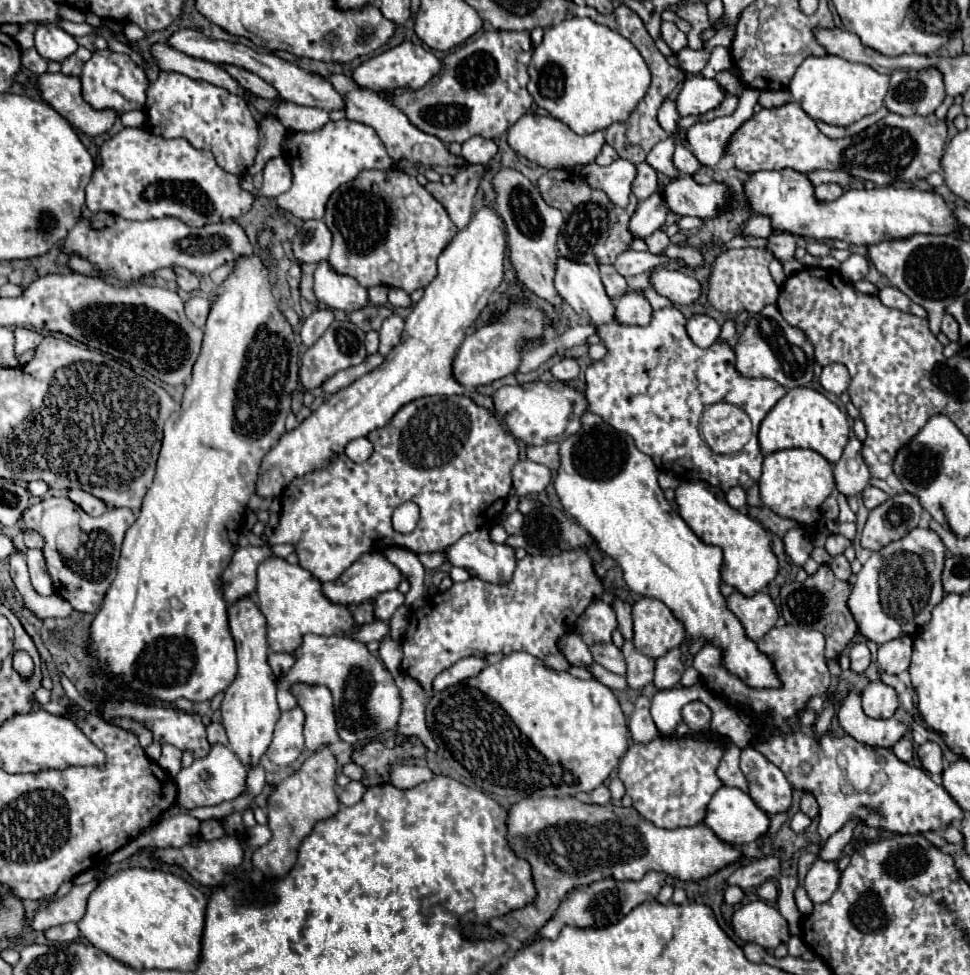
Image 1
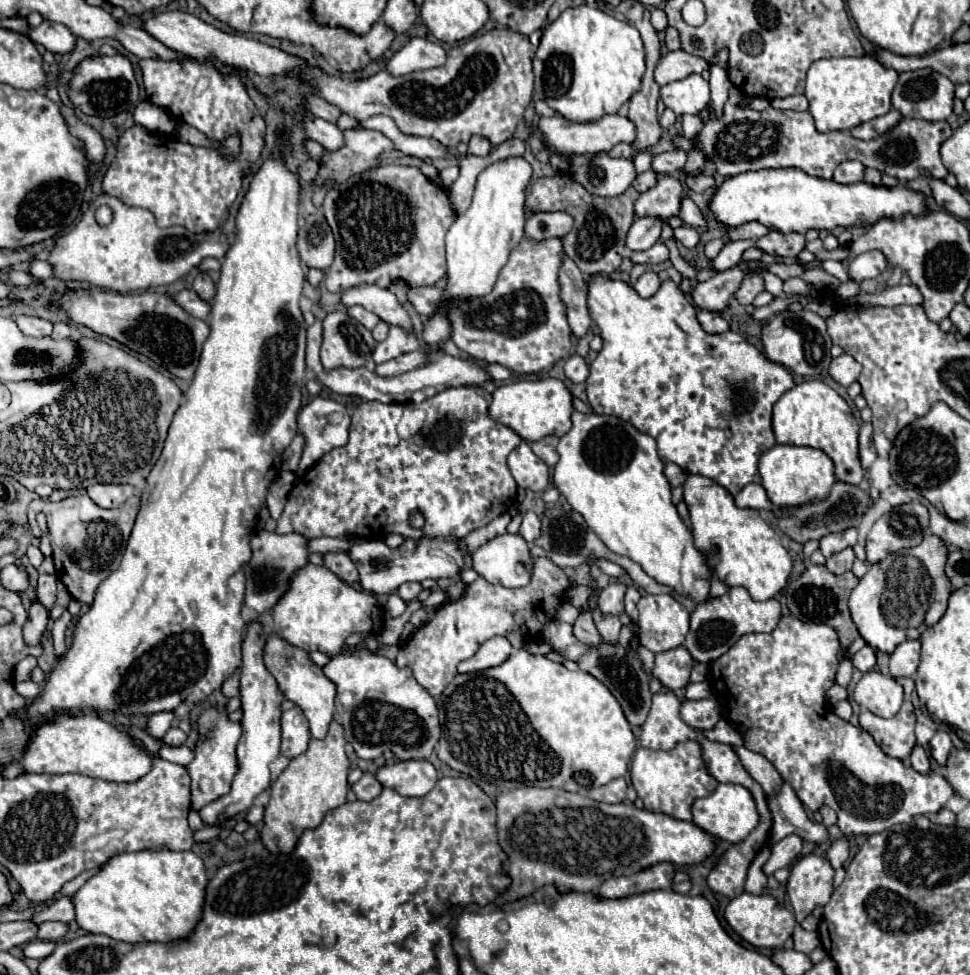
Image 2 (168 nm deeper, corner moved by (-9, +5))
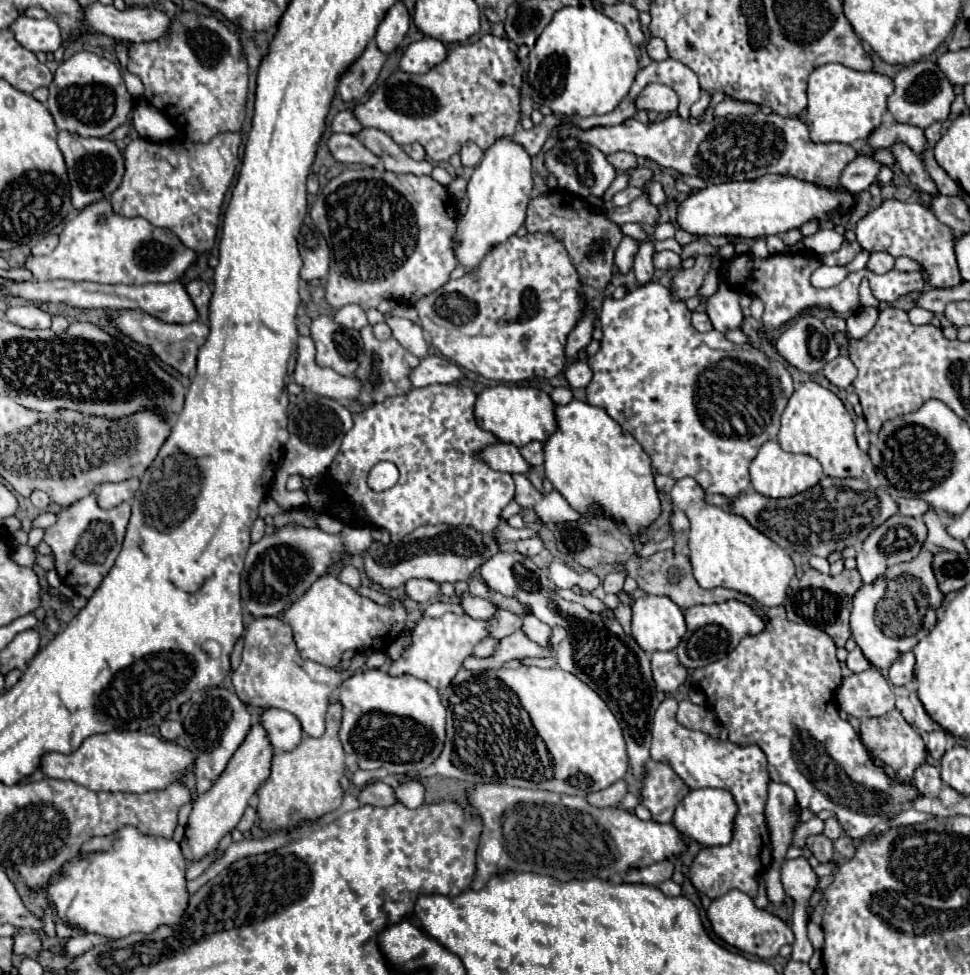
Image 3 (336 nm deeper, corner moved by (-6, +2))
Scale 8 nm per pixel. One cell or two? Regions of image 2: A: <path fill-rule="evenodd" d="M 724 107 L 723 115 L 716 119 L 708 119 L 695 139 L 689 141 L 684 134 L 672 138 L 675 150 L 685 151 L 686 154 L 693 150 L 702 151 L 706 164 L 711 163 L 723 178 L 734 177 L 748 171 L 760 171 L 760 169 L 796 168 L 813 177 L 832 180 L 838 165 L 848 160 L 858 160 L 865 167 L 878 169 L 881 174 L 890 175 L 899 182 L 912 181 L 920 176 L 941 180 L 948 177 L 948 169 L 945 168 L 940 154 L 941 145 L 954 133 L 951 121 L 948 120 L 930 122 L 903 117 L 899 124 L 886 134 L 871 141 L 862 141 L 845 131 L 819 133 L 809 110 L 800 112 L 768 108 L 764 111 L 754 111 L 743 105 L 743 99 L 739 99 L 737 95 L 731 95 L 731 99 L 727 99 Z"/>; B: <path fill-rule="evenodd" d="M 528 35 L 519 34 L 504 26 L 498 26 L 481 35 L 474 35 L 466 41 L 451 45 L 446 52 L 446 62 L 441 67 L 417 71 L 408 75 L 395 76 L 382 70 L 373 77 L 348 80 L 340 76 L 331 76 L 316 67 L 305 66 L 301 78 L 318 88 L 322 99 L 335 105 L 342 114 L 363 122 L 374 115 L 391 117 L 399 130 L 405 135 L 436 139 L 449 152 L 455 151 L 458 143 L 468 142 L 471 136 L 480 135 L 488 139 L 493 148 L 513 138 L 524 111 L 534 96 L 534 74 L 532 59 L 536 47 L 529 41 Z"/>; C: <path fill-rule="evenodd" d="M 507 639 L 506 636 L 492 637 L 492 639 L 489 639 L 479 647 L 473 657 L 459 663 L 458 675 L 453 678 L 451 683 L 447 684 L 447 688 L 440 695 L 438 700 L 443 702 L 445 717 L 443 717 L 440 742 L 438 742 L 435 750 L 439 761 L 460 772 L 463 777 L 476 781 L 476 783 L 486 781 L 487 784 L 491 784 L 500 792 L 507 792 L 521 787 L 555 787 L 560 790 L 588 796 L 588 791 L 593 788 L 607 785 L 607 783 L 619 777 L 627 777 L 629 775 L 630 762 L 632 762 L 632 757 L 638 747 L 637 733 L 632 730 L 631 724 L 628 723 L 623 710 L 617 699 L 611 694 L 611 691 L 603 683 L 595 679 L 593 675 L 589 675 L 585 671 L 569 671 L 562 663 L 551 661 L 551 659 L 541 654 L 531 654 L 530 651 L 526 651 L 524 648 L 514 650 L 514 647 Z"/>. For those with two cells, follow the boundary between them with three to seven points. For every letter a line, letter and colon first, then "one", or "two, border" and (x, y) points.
A: one
B: one
C: two, border (513, 649), (508, 657), (496, 666), (458, 674)

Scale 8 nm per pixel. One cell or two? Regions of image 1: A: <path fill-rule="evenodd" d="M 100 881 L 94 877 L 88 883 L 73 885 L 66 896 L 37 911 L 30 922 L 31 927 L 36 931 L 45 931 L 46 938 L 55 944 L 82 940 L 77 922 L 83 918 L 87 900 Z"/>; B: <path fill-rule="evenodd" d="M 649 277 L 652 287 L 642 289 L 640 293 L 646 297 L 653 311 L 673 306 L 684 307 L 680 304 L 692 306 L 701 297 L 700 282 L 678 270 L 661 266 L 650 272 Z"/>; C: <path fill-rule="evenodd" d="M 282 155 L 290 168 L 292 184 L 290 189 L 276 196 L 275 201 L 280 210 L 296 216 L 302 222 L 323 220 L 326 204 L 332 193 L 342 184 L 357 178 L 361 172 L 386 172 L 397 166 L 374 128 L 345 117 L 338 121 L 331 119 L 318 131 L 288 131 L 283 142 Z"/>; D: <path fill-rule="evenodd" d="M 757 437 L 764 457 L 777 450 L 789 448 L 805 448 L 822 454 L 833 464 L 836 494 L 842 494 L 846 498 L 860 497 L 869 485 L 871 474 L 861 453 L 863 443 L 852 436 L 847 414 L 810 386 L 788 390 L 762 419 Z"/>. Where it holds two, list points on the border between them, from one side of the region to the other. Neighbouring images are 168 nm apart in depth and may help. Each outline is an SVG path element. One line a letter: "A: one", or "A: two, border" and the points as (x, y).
A: two, border (76, 923), (74, 921), (61, 923), (49, 927), (45, 931)
B: two, border (651, 288), (658, 294), (667, 297), (673, 305)
C: one
D: two, border (852, 436), (845, 443), (840, 457), (833, 465)

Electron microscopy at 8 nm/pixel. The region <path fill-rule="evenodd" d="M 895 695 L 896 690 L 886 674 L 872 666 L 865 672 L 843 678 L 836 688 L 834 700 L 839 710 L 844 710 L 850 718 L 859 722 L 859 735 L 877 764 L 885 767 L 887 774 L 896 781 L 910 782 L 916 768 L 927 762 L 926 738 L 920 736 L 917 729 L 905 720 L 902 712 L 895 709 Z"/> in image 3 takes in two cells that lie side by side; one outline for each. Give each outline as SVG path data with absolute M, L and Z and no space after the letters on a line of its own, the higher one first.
M872 666L865 672L853 673L851 676L843 678L836 688L834 700L839 710L844 710L850 718L861 722L862 719L877 718L895 710L895 695L896 690L887 680L886 674Z
M895 709L884 716L862 719L858 724L859 735L877 764L885 767L887 774L898 782L913 781L916 768L927 762L926 738L917 733L917 729L905 720L902 712Z

